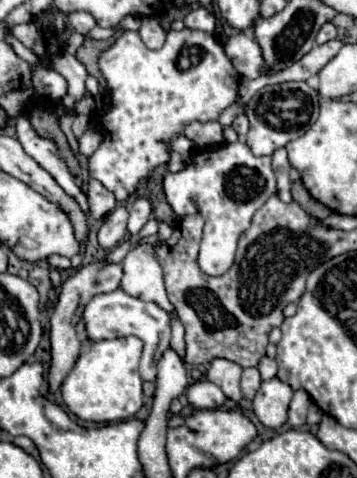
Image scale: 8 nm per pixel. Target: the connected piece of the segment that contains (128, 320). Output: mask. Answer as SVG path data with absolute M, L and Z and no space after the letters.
M122 288L94 296L84 310L86 334L90 340L110 340L124 336L138 336L144 342L144 354L140 360L142 380L156 380L156 362L158 356L168 348L170 342L170 316L154 302L144 302L126 294Z

